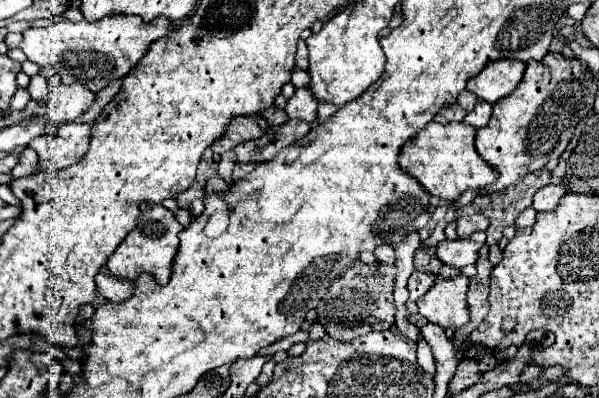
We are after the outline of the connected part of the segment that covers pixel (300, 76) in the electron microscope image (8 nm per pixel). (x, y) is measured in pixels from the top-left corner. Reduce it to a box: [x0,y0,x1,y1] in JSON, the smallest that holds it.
[290,67,310,88]

